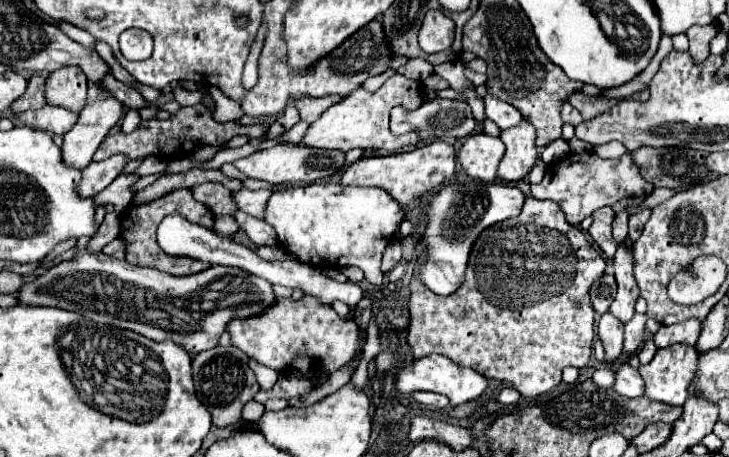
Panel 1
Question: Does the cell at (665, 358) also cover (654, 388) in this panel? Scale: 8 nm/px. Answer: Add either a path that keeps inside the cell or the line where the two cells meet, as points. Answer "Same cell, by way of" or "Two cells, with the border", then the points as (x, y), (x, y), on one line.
Same cell, by way of (655, 374)

